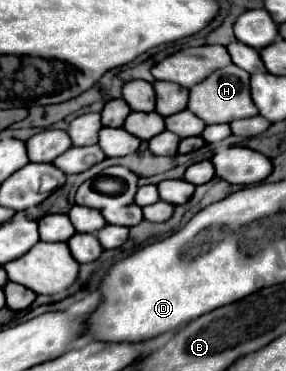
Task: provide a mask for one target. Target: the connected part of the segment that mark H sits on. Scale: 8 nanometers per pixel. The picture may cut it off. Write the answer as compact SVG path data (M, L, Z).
M230 64L226 68L216 70L214 74L210 74L206 80L202 80L200 84L196 84L194 88L190 88L190 102L188 108L202 118L206 124L222 124L222 122L232 122L236 118L216 118L216 116L256 116L258 108L254 106L252 98L250 98L250 74L244 72L242 68Z

